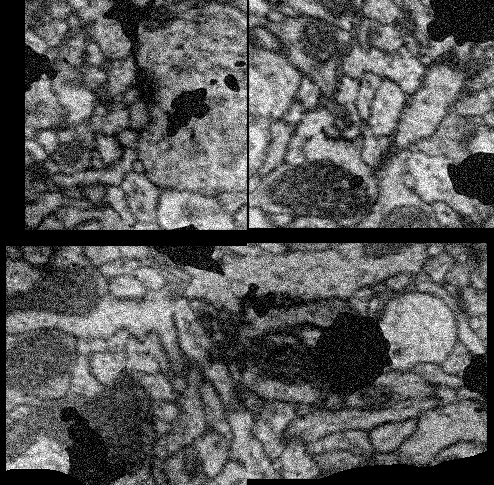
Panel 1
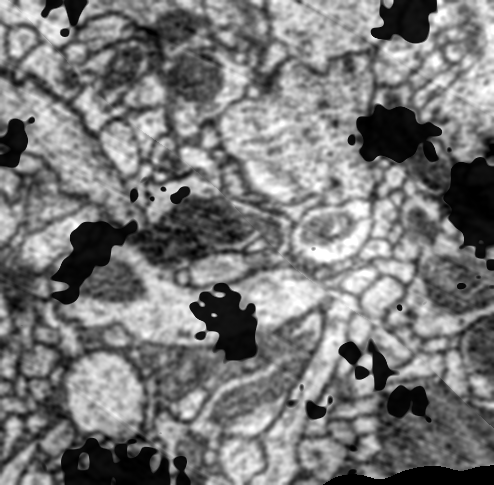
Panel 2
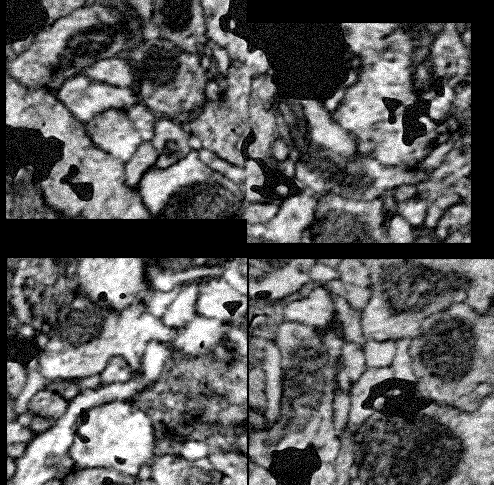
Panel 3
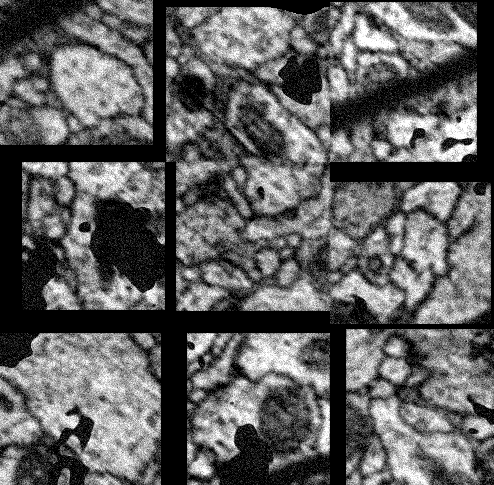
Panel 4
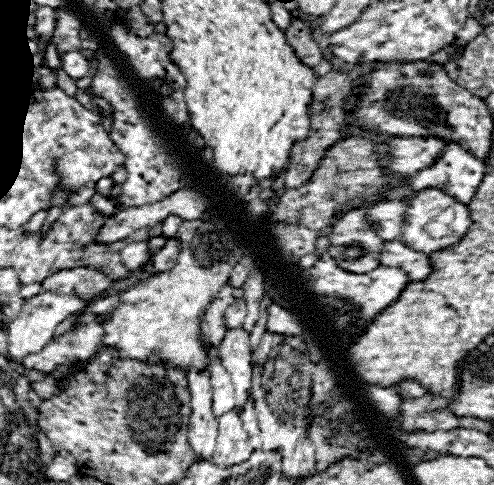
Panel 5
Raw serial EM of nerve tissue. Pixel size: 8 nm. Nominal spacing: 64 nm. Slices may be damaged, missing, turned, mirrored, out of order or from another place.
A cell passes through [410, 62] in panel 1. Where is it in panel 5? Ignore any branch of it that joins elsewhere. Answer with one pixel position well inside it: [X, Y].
[462, 175]

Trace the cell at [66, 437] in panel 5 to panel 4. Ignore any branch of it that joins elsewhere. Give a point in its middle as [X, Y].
[266, 432]

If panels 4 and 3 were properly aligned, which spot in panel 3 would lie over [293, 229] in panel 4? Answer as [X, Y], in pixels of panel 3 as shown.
[386, 184]

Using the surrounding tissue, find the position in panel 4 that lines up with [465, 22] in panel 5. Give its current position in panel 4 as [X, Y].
[292, 44]

